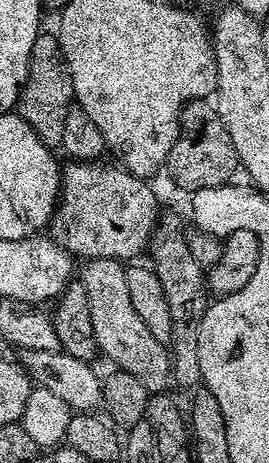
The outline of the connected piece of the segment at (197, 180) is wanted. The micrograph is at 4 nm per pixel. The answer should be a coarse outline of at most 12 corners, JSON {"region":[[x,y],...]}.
{"region":[[206,100],[187,103],[165,164],[191,195],[228,184],[239,162]]}

